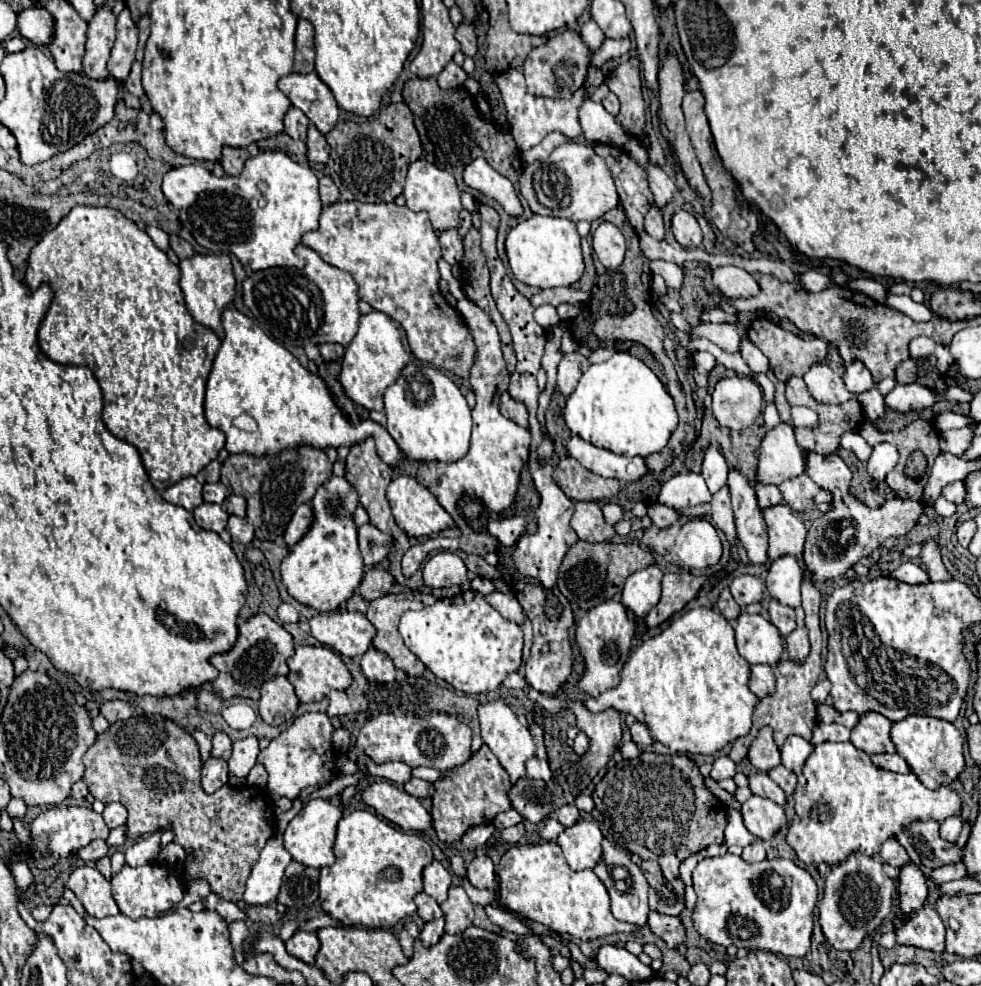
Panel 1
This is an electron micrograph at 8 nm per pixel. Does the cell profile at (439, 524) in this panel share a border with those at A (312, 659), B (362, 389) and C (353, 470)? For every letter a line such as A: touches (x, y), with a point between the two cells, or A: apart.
A: apart
B: apart
C: touches (391, 511)

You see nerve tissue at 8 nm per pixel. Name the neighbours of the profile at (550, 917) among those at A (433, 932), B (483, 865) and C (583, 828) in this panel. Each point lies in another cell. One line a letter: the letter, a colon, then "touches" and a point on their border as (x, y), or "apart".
A: apart
B: touches (495, 877)
C: touches (567, 861)

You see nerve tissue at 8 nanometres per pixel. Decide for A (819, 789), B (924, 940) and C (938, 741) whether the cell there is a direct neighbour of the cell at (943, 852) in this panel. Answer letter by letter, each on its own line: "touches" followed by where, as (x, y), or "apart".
A: touches (916, 822)
B: apart
C: apart

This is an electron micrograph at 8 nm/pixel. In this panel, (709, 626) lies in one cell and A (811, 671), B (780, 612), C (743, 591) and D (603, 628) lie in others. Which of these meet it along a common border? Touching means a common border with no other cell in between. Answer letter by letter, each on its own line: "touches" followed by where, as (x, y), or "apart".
A: touches (752, 724)
B: apart
C: apart
D: touches (619, 678)

